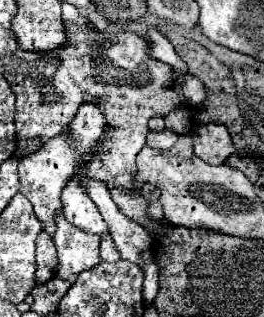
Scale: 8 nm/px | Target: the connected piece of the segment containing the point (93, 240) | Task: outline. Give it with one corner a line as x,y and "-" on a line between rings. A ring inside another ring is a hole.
59,210
59,216
55,216
55,246
59,254
59,268
57,276
67,278
71,274
79,274
87,268
95,268
99,264
99,236
83,232
71,222
65,220
63,210

